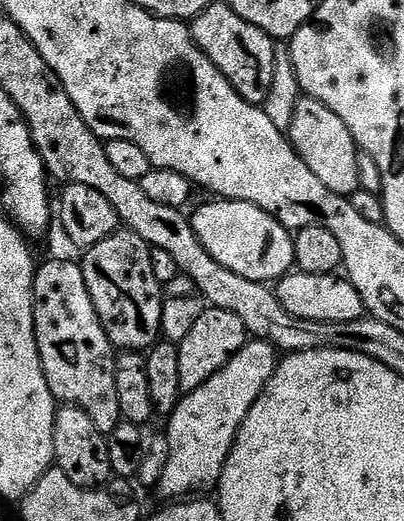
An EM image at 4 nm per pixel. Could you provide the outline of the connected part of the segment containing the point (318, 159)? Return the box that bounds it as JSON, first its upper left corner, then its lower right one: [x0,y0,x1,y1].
[290,99,362,199]

